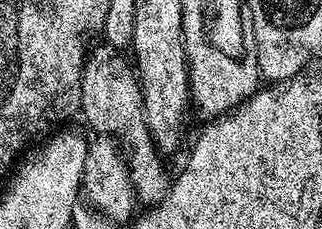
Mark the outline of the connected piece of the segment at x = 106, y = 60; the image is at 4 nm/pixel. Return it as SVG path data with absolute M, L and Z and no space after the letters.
M102 41L86 56L81 75L81 105L79 112L95 134L102 137L123 135L128 151L130 179L133 181L135 198L143 206L159 203L170 190L172 182L163 162L163 156L148 133L143 113L142 86L133 66L126 63L119 50Z

